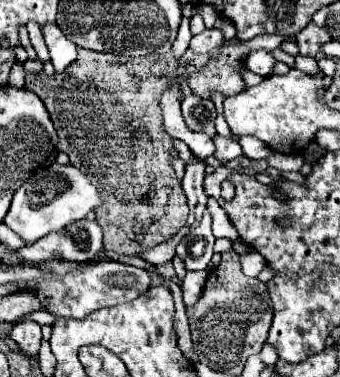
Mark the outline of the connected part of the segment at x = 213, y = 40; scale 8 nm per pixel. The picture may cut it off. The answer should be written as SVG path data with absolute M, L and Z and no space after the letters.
M210 28L210 30L204 30L198 36L192 36L190 50L194 50L194 54L210 54L214 48L218 48L222 44L224 44L222 32L216 30L216 28Z

